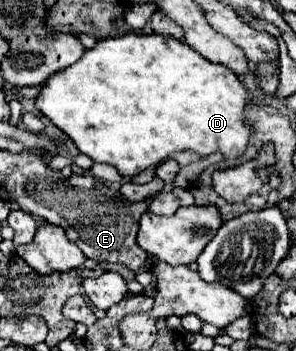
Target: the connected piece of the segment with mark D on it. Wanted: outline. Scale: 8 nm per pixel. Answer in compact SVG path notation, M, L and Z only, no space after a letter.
M136 33L100 39L80 61L48 77L36 99L38 111L60 127L78 145L80 153L98 163L114 165L122 177L138 175L178 151L194 151L200 157L222 153L226 159L244 155L254 133L254 125L252 131L246 125L248 105L250 91L228 67L206 61L182 41Z

